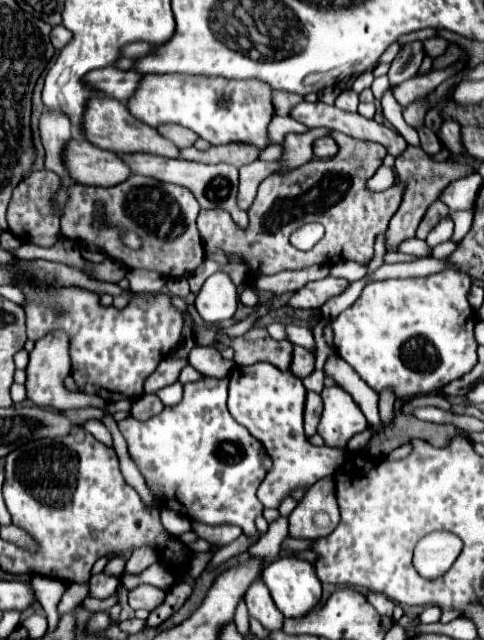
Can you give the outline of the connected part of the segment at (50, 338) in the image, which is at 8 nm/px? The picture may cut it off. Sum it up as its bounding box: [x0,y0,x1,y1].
[27,330,105,410]

